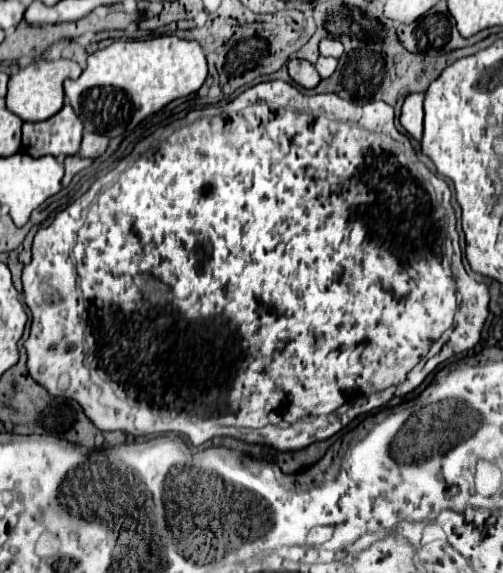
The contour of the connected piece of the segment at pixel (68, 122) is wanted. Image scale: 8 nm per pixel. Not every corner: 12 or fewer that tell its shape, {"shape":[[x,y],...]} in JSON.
{"shape":[[69,103],[23,123],[31,157],[77,155],[83,123]]}

